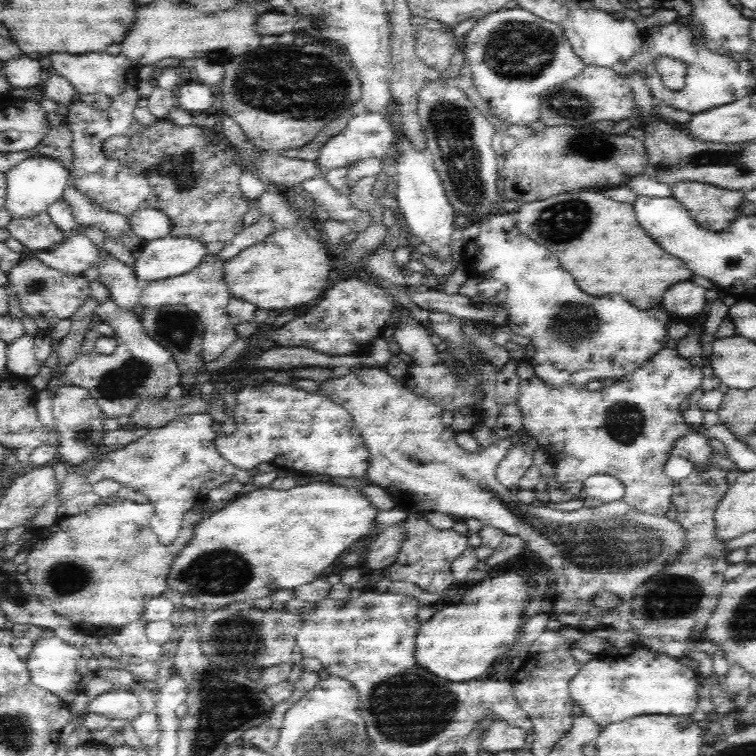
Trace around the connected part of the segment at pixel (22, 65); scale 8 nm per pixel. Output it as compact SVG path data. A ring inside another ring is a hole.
M18 56L4 65L2 74L8 79L13 88L30 89L41 86L46 72L38 59Z

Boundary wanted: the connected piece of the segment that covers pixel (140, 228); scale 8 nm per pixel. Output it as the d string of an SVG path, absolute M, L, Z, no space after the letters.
M158 209L140 210L128 216L134 234L144 240L144 243L164 237L170 237L172 221Z

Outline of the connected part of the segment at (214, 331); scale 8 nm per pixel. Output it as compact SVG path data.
M209 253L200 266L196 266L194 270L182 276L146 282L141 292L139 305L143 310L160 310L160 308L180 305L193 312L204 326L203 358L208 363L216 360L237 340L235 325L228 321L227 306L230 299L231 295L223 277L223 264Z

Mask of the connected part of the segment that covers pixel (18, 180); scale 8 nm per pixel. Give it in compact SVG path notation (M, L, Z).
M28 155L18 161L7 173L6 207L12 216L30 216L44 212L59 198L64 196L64 190L68 186L70 171L68 167L58 159L46 155Z

